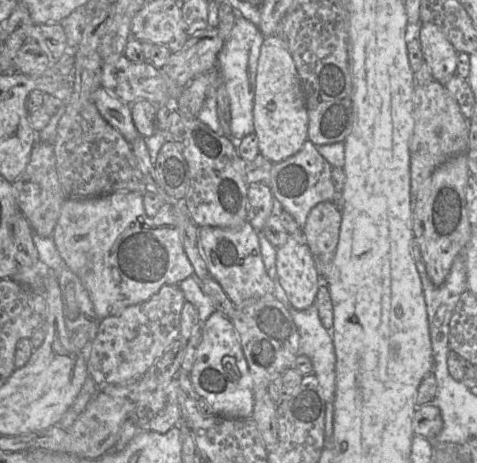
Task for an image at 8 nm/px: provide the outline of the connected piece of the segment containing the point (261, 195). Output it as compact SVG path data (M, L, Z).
M253 183L248 187L248 221L261 232L268 218L278 212L278 205L267 184Z

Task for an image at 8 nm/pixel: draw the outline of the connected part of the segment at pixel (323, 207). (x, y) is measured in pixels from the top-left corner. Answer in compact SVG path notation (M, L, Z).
M324 201L311 209L303 229L318 275L324 280L338 245L341 221L341 211L332 201Z

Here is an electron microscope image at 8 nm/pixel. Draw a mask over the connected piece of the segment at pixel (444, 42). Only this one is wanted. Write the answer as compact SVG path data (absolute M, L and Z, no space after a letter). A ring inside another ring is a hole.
M422 22L418 39L433 78L444 84L456 74L458 52L443 32L430 22Z

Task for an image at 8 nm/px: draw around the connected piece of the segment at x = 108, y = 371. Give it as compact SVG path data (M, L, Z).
M165 285L149 300L102 319L87 361L88 373L93 381L97 385L118 384L143 376L180 337L185 302L184 293L178 285Z

